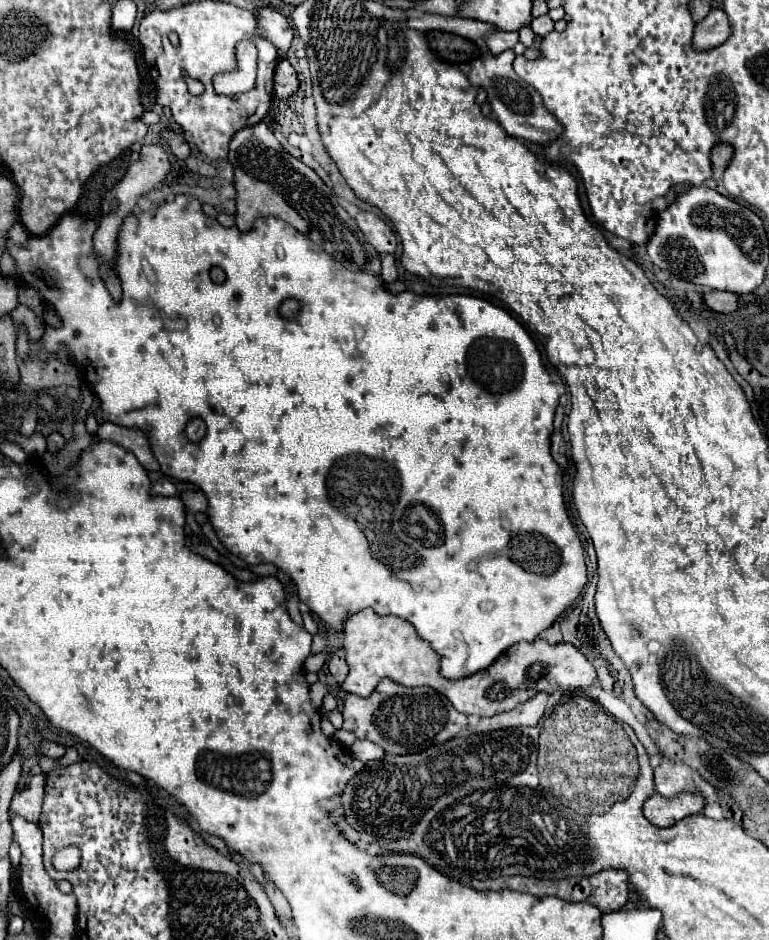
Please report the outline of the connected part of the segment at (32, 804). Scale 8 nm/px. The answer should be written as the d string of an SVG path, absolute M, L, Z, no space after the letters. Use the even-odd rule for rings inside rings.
M35 774L27 788L16 791L12 800L9 814L21 814L27 820L39 820L41 804L45 792L45 774Z

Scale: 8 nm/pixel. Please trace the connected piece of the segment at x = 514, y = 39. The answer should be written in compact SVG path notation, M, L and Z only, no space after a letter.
M499 30L497 34L487 36L487 44L489 44L489 52L491 52L491 54L501 54L501 52L505 52L505 50L509 50L509 48L515 48L517 42L519 42L517 32Z

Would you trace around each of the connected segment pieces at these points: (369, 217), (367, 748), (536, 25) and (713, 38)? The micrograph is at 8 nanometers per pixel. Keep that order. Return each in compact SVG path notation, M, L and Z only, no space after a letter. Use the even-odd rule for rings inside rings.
M359 210L357 216L357 226L359 230L365 234L367 242L379 252L379 254L393 254L395 248L397 248L397 238L395 238L395 232L379 218L375 216L373 212L365 212L365 210Z
M355 740L351 746L349 746L351 754L361 760L361 762L369 762L369 760L379 760L383 758L383 750L373 744L373 742L367 742L367 740Z
M539 16L539 18L533 18L531 22L531 28L537 36L545 36L553 30L553 20L549 16Z
M713 8L703 22L695 26L693 34L693 46L699 50L709 50L715 48L717 44L723 44L731 36L731 26L725 10Z

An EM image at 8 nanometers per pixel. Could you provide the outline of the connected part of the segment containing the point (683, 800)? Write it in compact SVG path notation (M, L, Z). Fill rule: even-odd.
M655 794L647 798L643 804L643 812L647 820L651 820L659 828L671 828L679 820L691 814L703 812L703 798L695 794L681 794L675 798L663 798L661 794Z

